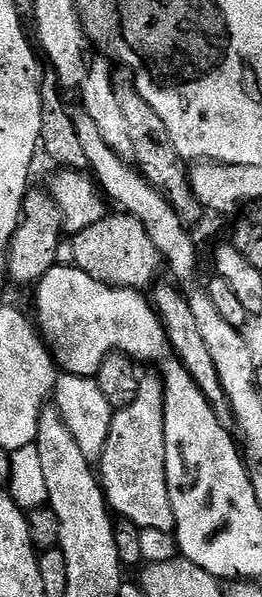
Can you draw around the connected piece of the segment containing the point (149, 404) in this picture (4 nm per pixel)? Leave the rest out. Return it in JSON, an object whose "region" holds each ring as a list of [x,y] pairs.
{"region":[[[145,375],[140,378],[138,385],[138,395],[132,400],[131,405],[114,412],[111,435],[107,435],[107,447],[99,462],[99,480],[102,489],[105,490],[109,508],[118,518],[130,521],[140,530],[154,529],[173,533],[177,524],[175,511],[171,507],[171,495],[167,491],[165,474],[165,383],[160,376]]]}

